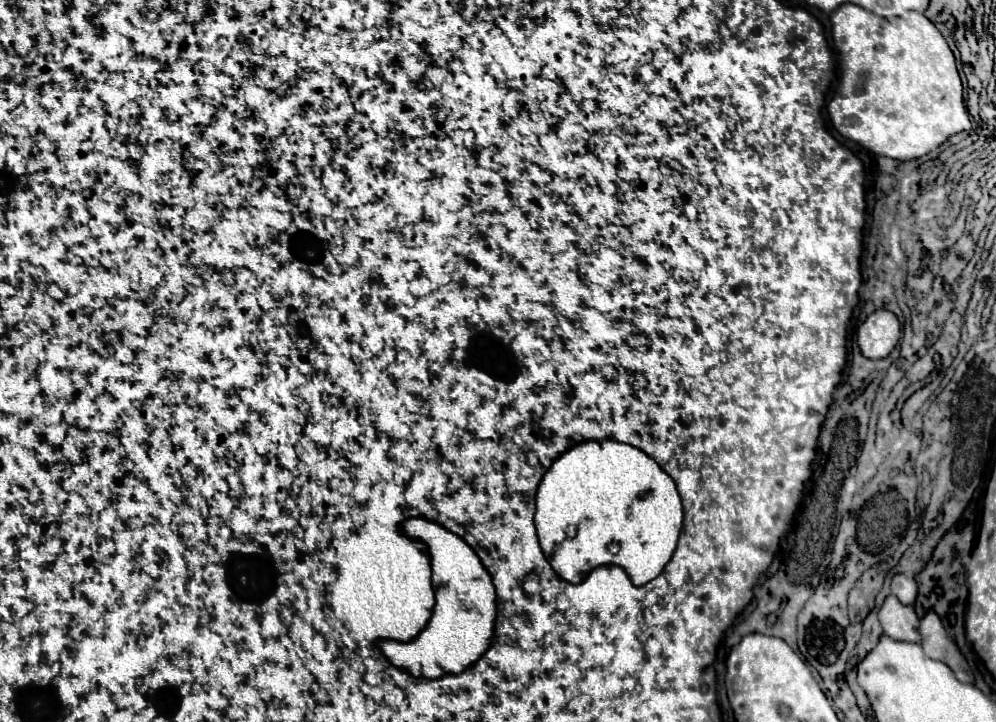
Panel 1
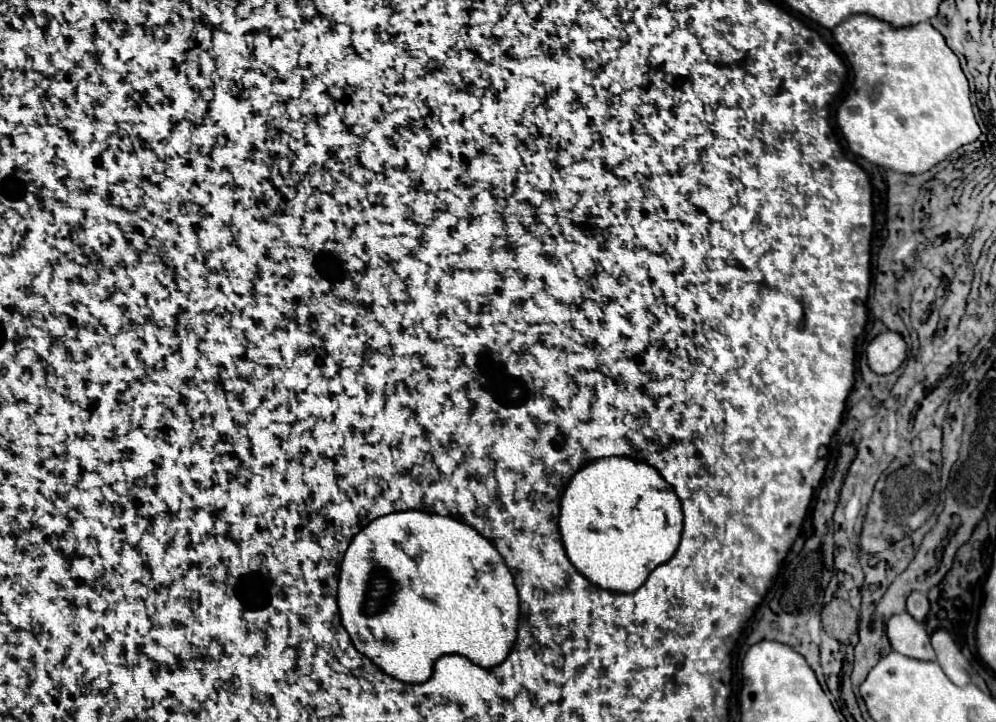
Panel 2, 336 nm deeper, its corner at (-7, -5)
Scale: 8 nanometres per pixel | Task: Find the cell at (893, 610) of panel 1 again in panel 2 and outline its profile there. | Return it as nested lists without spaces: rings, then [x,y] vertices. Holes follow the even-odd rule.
[[[909,613],[893,615],[887,621],[887,637],[891,641],[893,651],[913,657],[913,659],[935,659],[935,651],[929,643],[929,635],[923,623],[915,621]]]

